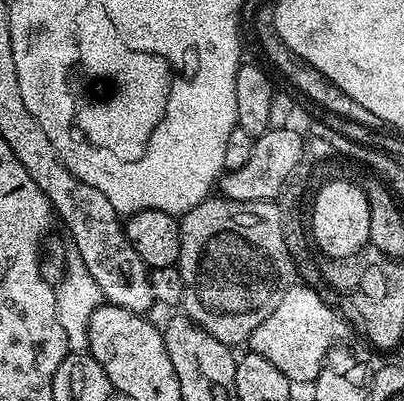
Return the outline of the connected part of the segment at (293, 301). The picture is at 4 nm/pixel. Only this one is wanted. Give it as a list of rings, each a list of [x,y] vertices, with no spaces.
[[[295,285],[280,297],[280,305],[256,325],[250,334],[248,347],[264,361],[272,361],[291,385],[313,384],[324,365],[324,357],[339,342],[342,335],[342,319],[322,300],[321,290],[313,286]]]

